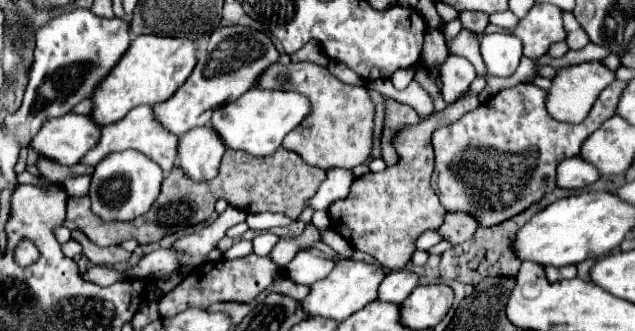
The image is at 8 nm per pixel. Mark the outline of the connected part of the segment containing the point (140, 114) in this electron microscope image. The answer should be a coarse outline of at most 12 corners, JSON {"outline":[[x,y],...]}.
{"outline":[[148,105],[102,127],[82,157],[98,165],[108,153],[136,149],[164,171],[176,165],[178,137],[162,129]]}

